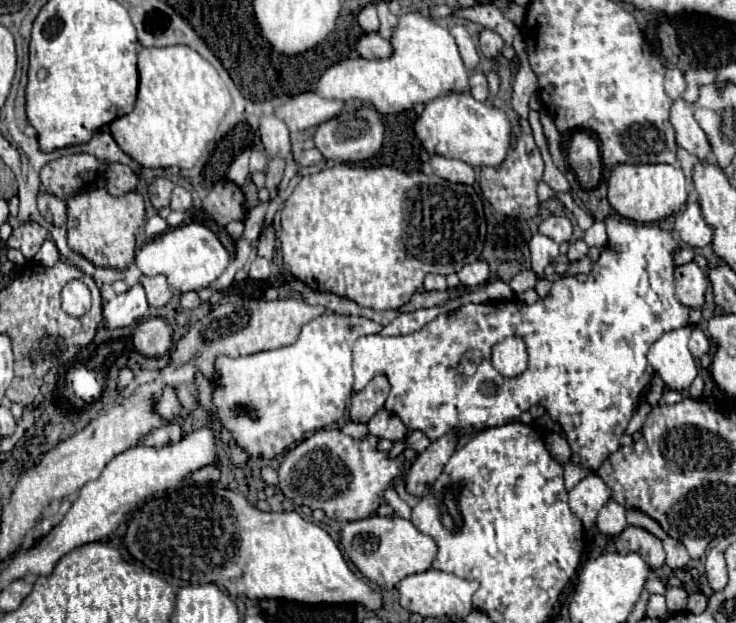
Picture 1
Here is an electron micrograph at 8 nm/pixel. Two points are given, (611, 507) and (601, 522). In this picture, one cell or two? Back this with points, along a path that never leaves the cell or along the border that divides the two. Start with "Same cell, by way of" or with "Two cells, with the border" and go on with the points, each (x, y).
Same cell, by way of (613, 515)

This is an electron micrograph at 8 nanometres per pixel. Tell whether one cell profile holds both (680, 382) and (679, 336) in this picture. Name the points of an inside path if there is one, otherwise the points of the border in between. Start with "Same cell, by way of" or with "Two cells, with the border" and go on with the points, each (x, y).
Same cell, by way of (683, 357)

